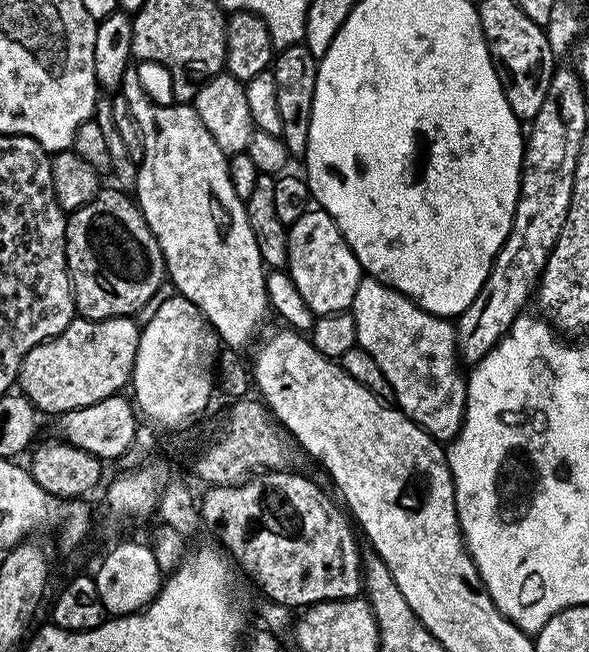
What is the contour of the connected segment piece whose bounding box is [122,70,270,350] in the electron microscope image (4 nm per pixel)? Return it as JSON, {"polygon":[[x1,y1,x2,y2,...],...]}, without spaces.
{"polygon":[[135,71,124,75,122,94,128,103,128,110,140,127,140,137,144,139,144,159,139,161,139,172,134,189,134,199,140,205,146,226,154,234,162,250,167,279,179,295,184,296,212,324,216,335,229,349,244,350,252,340,252,335,270,316,268,295,264,278,266,265,262,254,258,254,258,242,254,242,254,230,250,230,248,209,245,201,234,194,234,182,228,173,229,157,210,138,210,130,202,126,195,107,187,104,155,104,140,89,140,80]]}

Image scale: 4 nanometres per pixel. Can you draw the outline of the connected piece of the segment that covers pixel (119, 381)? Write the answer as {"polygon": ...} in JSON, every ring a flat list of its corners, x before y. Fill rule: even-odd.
{"polygon":[[132,316,109,320,73,318,60,336,44,340,26,354,18,377,19,391,41,413,53,414,94,406,102,398,117,395,129,387,132,379,140,329]]}

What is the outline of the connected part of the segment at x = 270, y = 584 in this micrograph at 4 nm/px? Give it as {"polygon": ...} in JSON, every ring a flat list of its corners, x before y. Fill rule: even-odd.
{"polygon":[[261,471,260,480,245,479,240,483,240,492,228,492,228,520,212,520,211,535,216,535,223,551,252,575,253,582,268,595,265,597,271,603,303,610,310,604,327,600,359,597,362,592,362,551,356,545,353,521,314,481,292,471]]}

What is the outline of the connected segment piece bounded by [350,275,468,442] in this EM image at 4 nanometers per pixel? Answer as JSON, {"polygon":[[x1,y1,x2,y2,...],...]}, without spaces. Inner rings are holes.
{"polygon":[[365,275,358,282,358,290,354,290,354,302,350,311,356,327,357,345,366,350,366,354,370,354,374,362,378,362,382,374,386,374,386,382,390,382,394,390,395,407,436,440,455,440,460,427,464,425,464,403,468,390,465,373,460,373,462,361,456,354,456,330,453,321,422,310,410,298,370,275]]}

